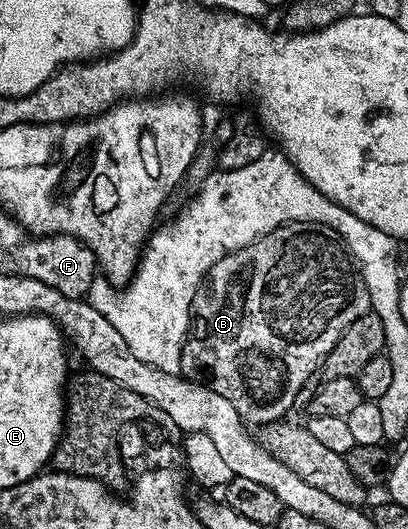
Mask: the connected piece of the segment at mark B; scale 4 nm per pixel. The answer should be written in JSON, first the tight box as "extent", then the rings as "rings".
{"extent":[181,221,370,427],"rings":[[[293,221],[290,225],[280,225],[275,231],[250,240],[247,247],[237,249],[234,253],[228,253],[226,257],[219,259],[219,263],[215,263],[215,267],[211,267],[209,276],[205,278],[204,285],[198,289],[193,300],[189,336],[185,339],[181,356],[181,373],[186,378],[196,379],[198,382],[208,385],[210,389],[214,389],[219,395],[223,395],[223,399],[229,400],[231,407],[235,407],[235,411],[239,411],[242,422],[248,423],[250,426],[266,427],[273,422],[280,422],[286,416],[284,413],[297,405],[299,391],[307,383],[309,376],[317,372],[317,368],[321,366],[323,359],[331,351],[331,347],[335,347],[335,343],[339,343],[339,335],[343,335],[345,328],[351,323],[355,323],[355,319],[359,319],[359,315],[367,312],[370,312],[369,296],[367,287],[361,278],[361,270],[357,268],[353,258],[349,255],[345,242],[337,236],[337,233],[319,223]]]}

